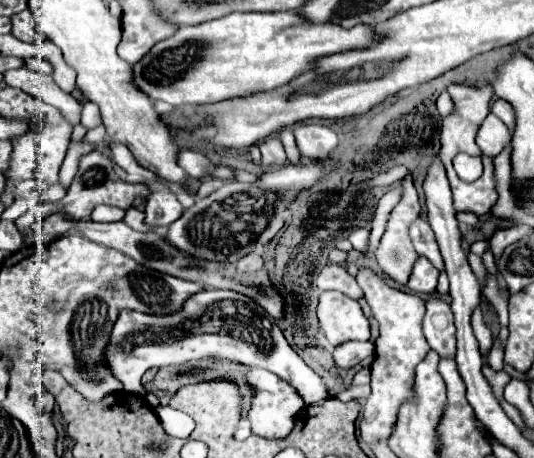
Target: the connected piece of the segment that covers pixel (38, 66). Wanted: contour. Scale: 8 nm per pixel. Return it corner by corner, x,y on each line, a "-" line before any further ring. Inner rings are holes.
28,58
24,60
25,67
30,70
35,70
35,72
41,72
42,74
51,74
53,68
47,60
41,60
38,58

